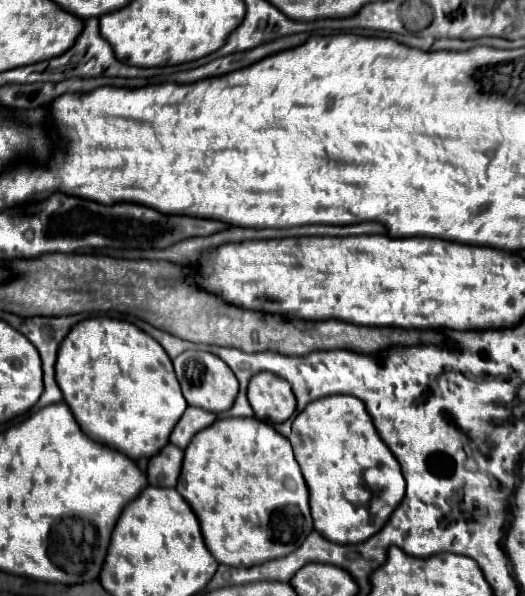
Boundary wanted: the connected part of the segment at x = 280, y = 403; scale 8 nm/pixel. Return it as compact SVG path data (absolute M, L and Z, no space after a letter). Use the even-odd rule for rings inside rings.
M258 373L250 379L248 401L254 415L266 423L282 423L292 417L296 409L296 397L290 383L274 373Z

